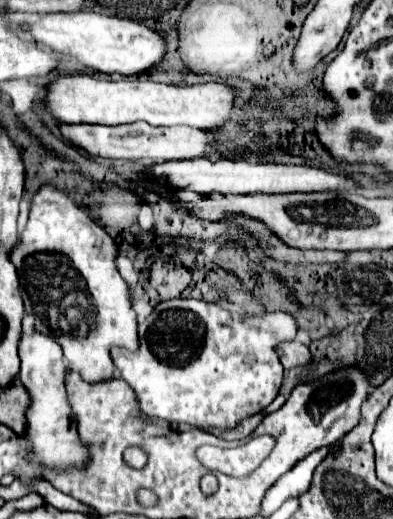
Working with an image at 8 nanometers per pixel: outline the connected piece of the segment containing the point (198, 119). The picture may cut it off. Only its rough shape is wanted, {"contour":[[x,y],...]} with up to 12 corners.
{"contour":[[62,77],[64,123],[220,129],[240,89]]}

